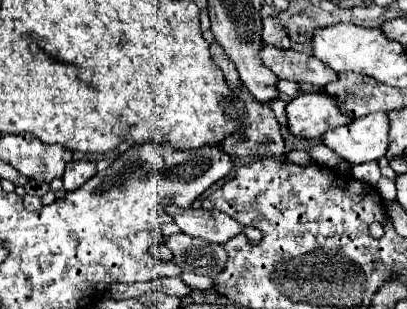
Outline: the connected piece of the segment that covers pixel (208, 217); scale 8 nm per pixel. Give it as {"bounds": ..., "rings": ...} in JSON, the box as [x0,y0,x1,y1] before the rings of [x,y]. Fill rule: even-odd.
{"bounds":[171,208,261,244],"rings":[[[177,208],[171,214],[173,214],[175,224],[181,228],[181,232],[203,238],[207,242],[225,244],[227,240],[231,240],[237,234],[245,234],[253,242],[259,242],[259,238],[261,238],[257,228],[243,226],[237,220],[233,220],[231,216],[217,212],[217,210],[203,210],[203,208],[181,210],[181,208]]]}

